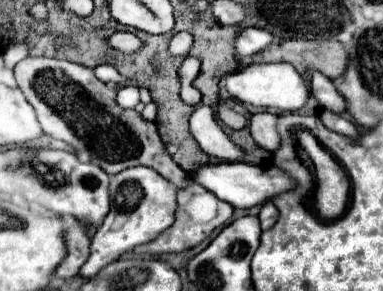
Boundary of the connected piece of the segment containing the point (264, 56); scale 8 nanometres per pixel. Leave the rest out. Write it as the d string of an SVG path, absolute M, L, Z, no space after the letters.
M282 41L278 45L268 45L260 53L246 57L248 63L268 63L268 61L288 61L300 75L306 75L308 67L318 69L330 79L338 79L346 67L346 53L342 43L330 41Z

